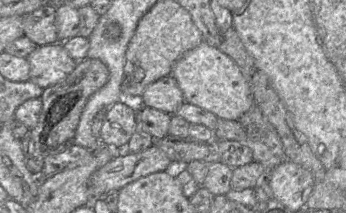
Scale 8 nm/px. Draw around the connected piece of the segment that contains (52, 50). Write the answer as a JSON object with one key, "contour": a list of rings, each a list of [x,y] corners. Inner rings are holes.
{"contour":[[[60,42],[37,46],[26,59],[30,65],[29,80],[43,89],[64,80],[78,63]]]}

